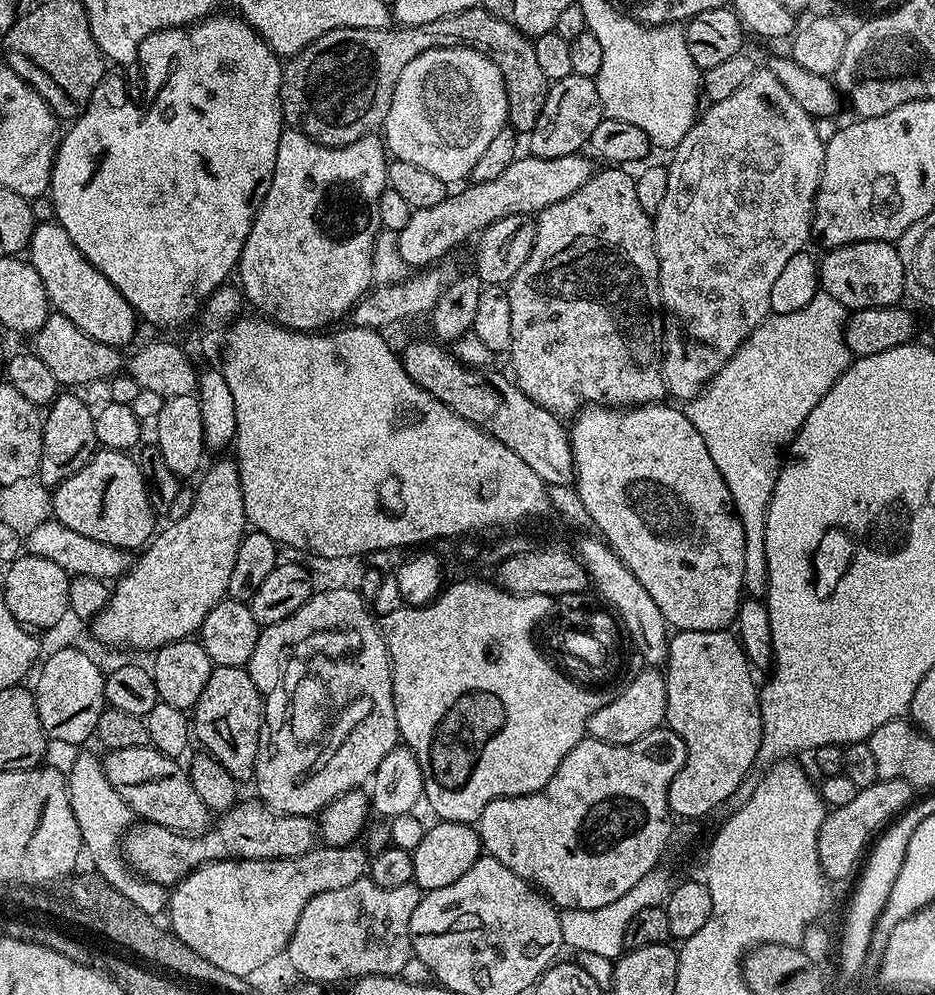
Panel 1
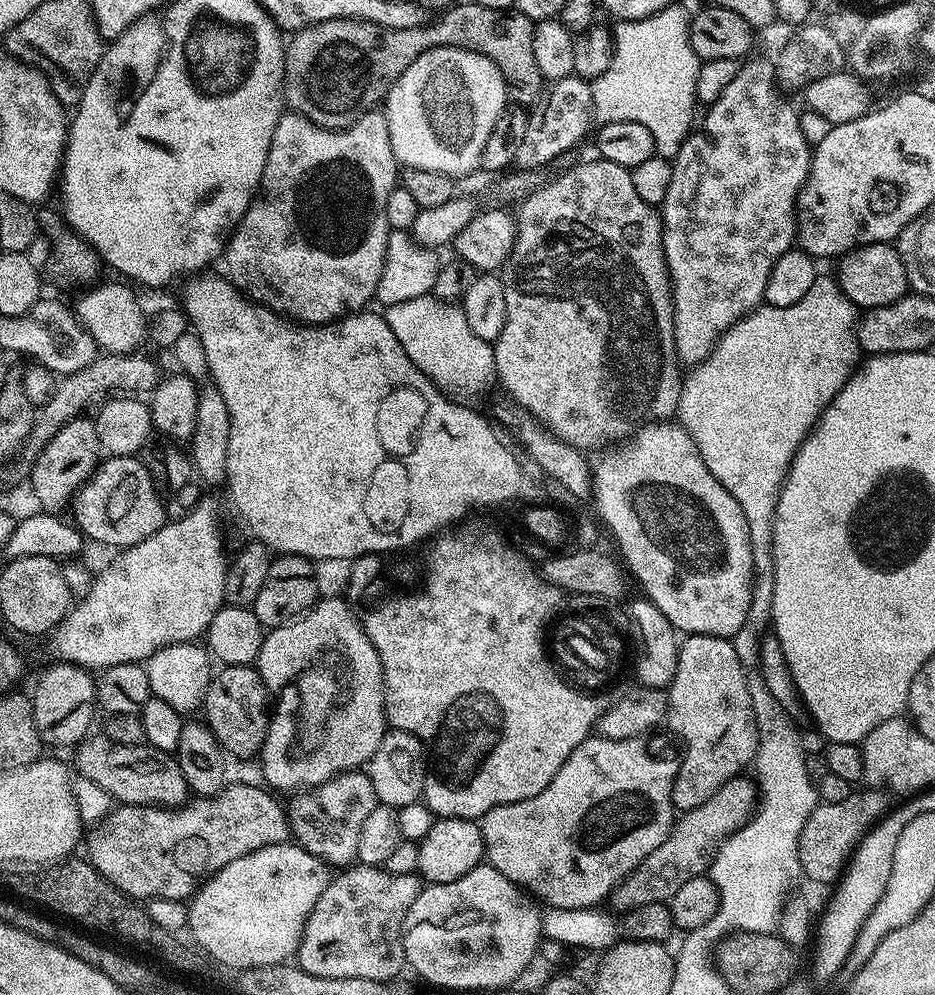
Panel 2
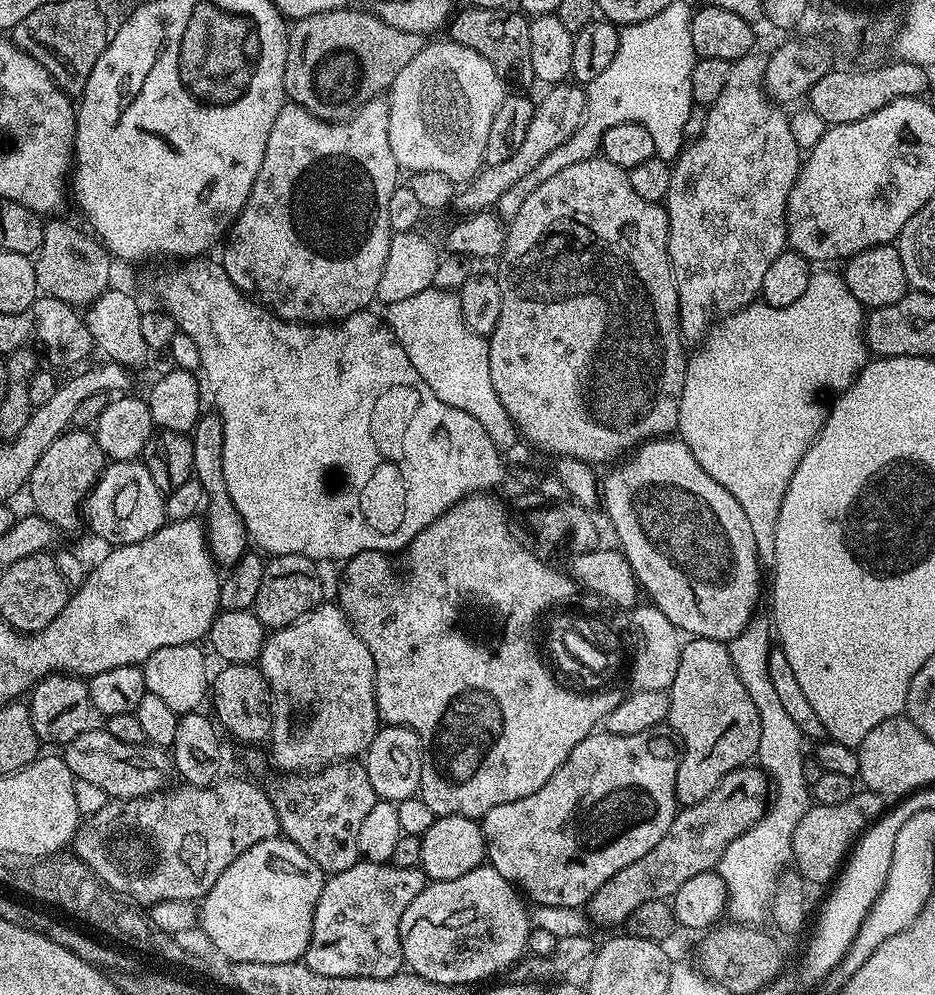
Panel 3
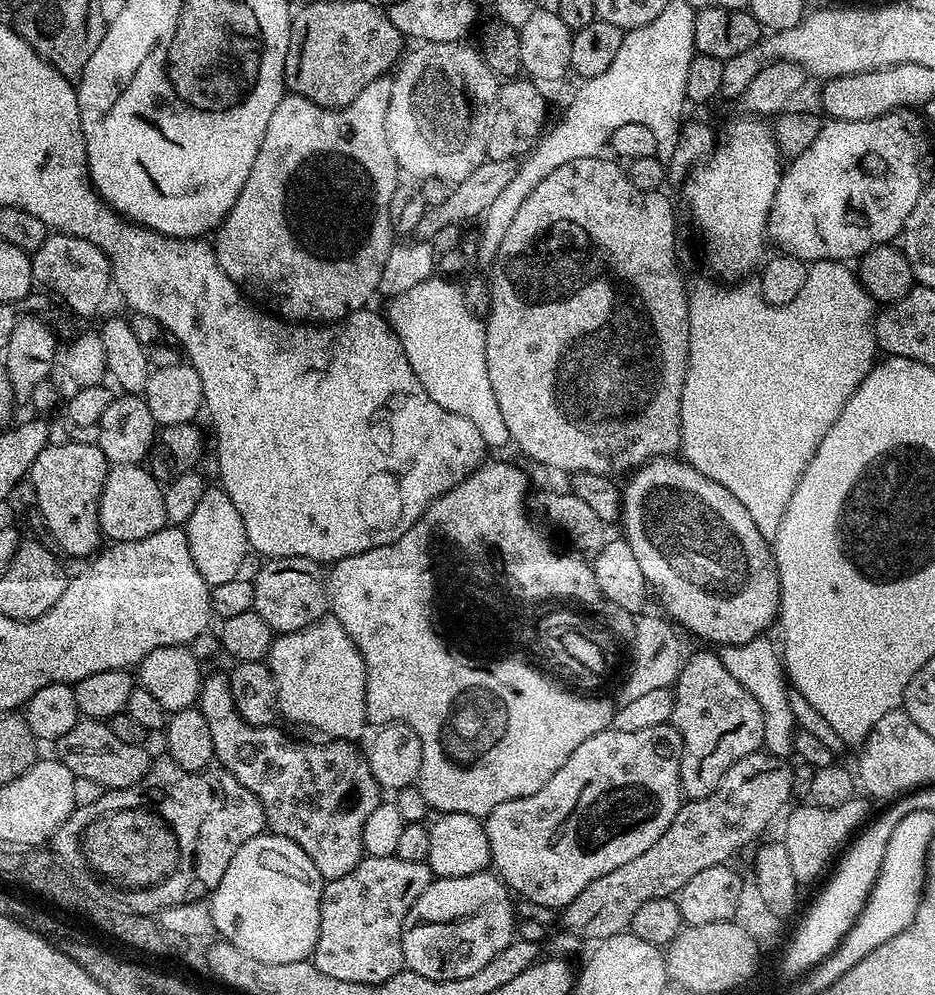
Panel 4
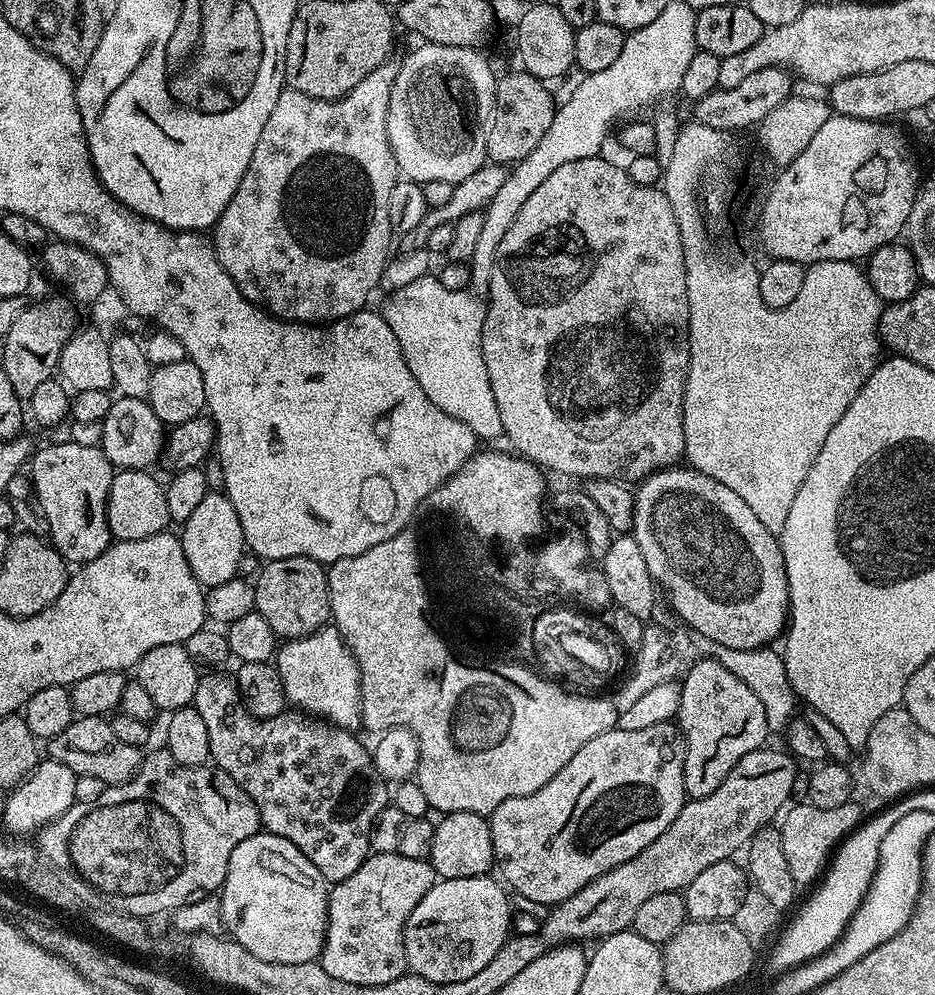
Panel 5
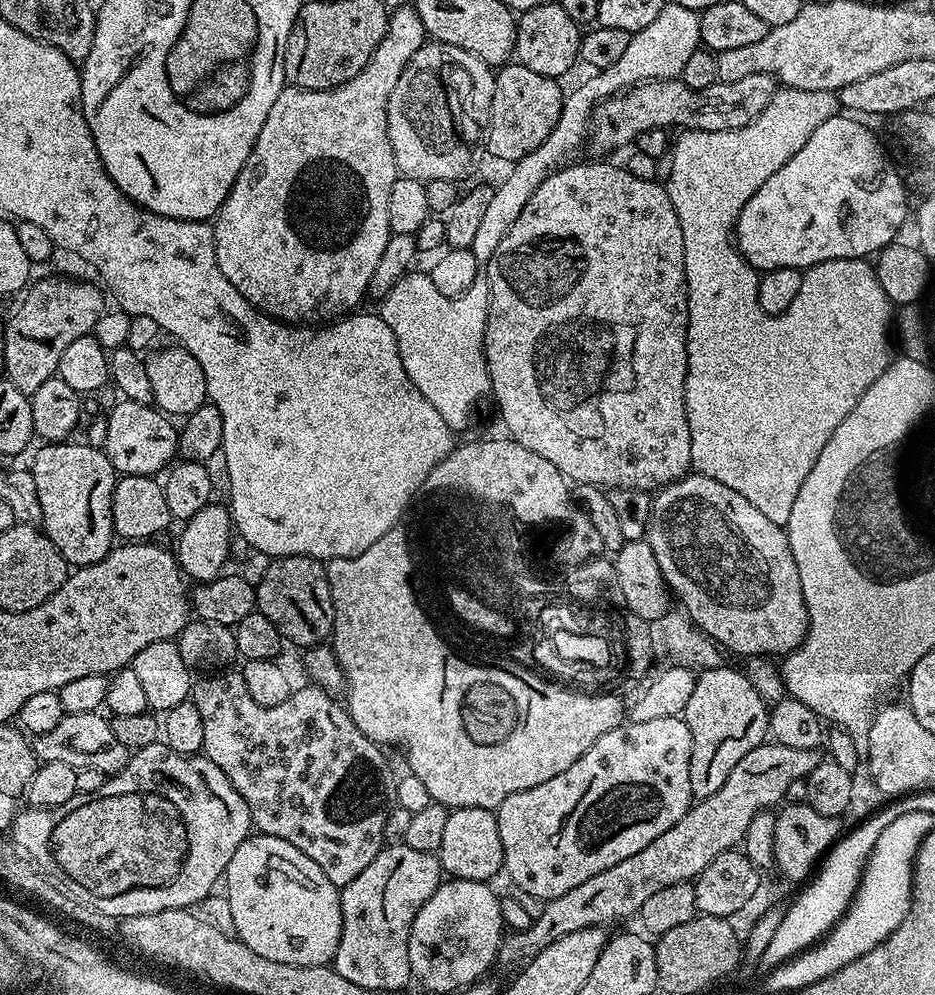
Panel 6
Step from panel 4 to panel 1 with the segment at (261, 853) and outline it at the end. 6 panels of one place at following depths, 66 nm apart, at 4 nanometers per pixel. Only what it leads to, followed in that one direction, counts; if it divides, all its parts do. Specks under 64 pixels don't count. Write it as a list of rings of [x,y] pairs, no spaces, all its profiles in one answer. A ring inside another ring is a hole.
[[[359,843],[344,848],[317,846],[292,860],[217,860],[215,864],[203,864],[171,889],[166,913],[167,919],[172,919],[170,931],[190,951],[204,956],[217,968],[228,974],[251,977],[263,963],[287,949],[294,926],[298,926],[298,918],[302,918],[302,910],[306,910],[306,902],[312,896],[365,879],[370,856],[360,847]]]

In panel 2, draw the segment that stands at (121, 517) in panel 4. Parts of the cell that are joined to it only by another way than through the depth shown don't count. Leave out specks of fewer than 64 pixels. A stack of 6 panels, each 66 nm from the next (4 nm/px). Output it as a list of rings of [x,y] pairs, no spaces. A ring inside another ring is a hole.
[[[108,456],[101,459],[95,472],[76,492],[70,509],[76,517],[74,523],[89,541],[97,540],[100,544],[109,544],[112,550],[123,550],[150,538],[166,522],[166,504],[156,493],[156,484],[144,464],[136,456]]]

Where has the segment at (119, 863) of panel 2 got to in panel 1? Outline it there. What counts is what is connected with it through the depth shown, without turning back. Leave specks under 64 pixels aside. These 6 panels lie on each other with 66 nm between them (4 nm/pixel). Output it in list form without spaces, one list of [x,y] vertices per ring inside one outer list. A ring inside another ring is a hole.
[[[241,799],[229,812],[219,813],[217,822],[207,832],[185,834],[172,832],[166,826],[147,822],[136,822],[129,827],[122,844],[122,855],[134,869],[137,876],[152,880],[155,884],[175,886],[191,872],[203,864],[215,864],[217,860],[292,860],[295,856],[305,856],[318,844],[318,828],[311,816],[284,816],[274,812],[259,799]]]

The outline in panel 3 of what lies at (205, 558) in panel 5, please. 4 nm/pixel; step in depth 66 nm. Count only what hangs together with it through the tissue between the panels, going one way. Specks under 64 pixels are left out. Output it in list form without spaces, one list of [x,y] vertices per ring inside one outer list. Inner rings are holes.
[[[214,412],[203,413],[196,421],[191,433],[192,445],[194,446],[195,470],[193,475],[205,492],[204,525],[209,552],[217,565],[231,568],[246,554],[248,539],[241,516],[230,498],[229,491],[226,490],[225,474],[222,469],[222,428],[220,417]]]

